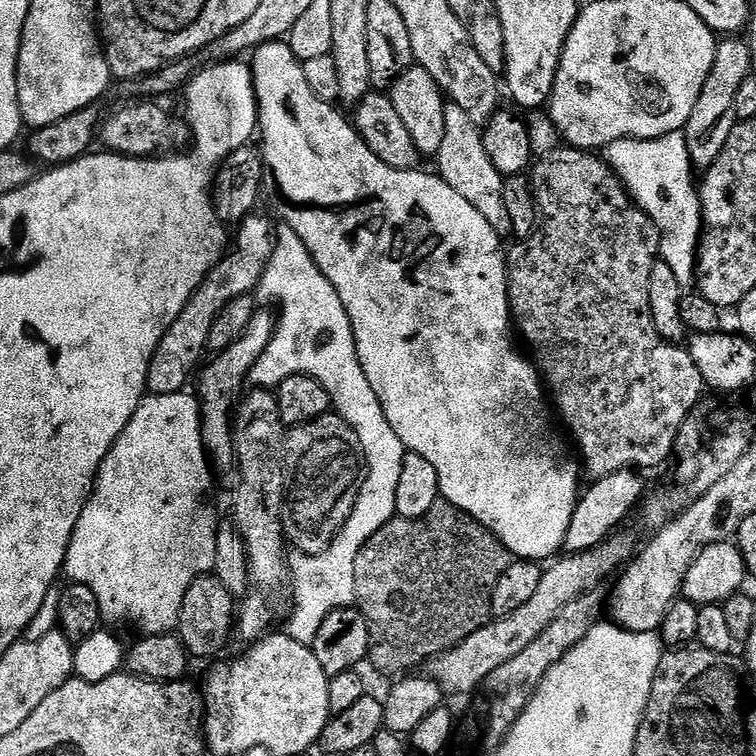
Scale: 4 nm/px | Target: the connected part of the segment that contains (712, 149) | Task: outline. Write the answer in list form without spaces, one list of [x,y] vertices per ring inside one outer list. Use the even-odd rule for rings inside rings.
[[[724,38],[717,43],[708,77],[688,114],[688,120],[684,123],[682,129],[684,145],[691,163],[695,167],[697,164],[700,170],[708,169],[716,161],[716,155],[720,153],[721,137],[712,136],[712,131],[719,126],[720,119],[735,105],[749,79],[748,71],[752,68],[752,56],[748,51],[750,51],[749,45],[740,38]]]

